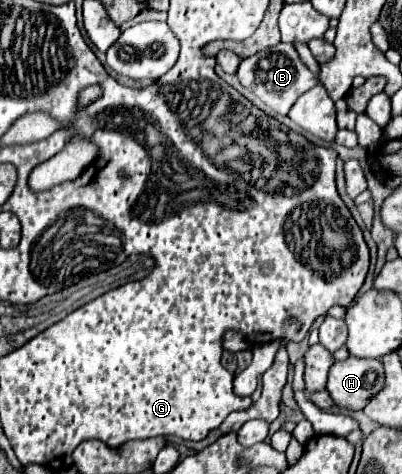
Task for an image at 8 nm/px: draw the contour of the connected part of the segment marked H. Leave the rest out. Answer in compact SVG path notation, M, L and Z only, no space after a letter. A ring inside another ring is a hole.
M353 358L335 362L329 370L327 390L337 406L349 410L363 410L365 404L385 386L385 372L381 360Z

